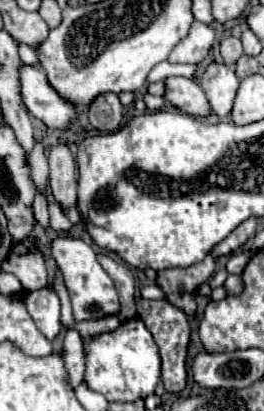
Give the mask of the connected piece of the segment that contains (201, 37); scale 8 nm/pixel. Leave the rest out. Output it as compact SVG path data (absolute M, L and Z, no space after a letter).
M196 21L196 25L192 25L190 29L190 35L184 41L180 41L180 45L176 45L168 61L170 63L200 63L208 55L212 41L214 41L214 31L208 25Z

